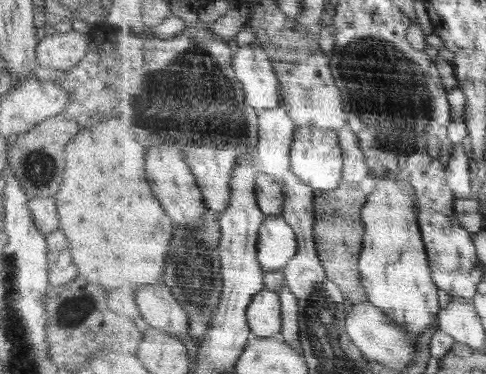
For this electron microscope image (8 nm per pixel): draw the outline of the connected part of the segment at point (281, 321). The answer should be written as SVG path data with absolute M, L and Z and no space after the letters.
M264 289L250 305L249 325L252 334L260 338L279 337L285 327L285 317L280 293Z

